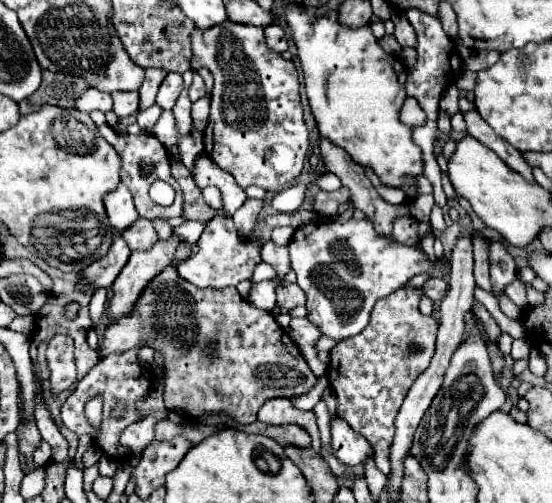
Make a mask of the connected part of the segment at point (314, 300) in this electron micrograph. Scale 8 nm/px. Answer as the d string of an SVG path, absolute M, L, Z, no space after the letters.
M367 218L305 224L295 230L289 254L291 268L297 272L297 284L307 296L307 320L335 342L357 336L369 324L375 302L407 284L415 274L431 270L433 276L441 276L441 270L425 252L421 254L415 246L387 242Z

